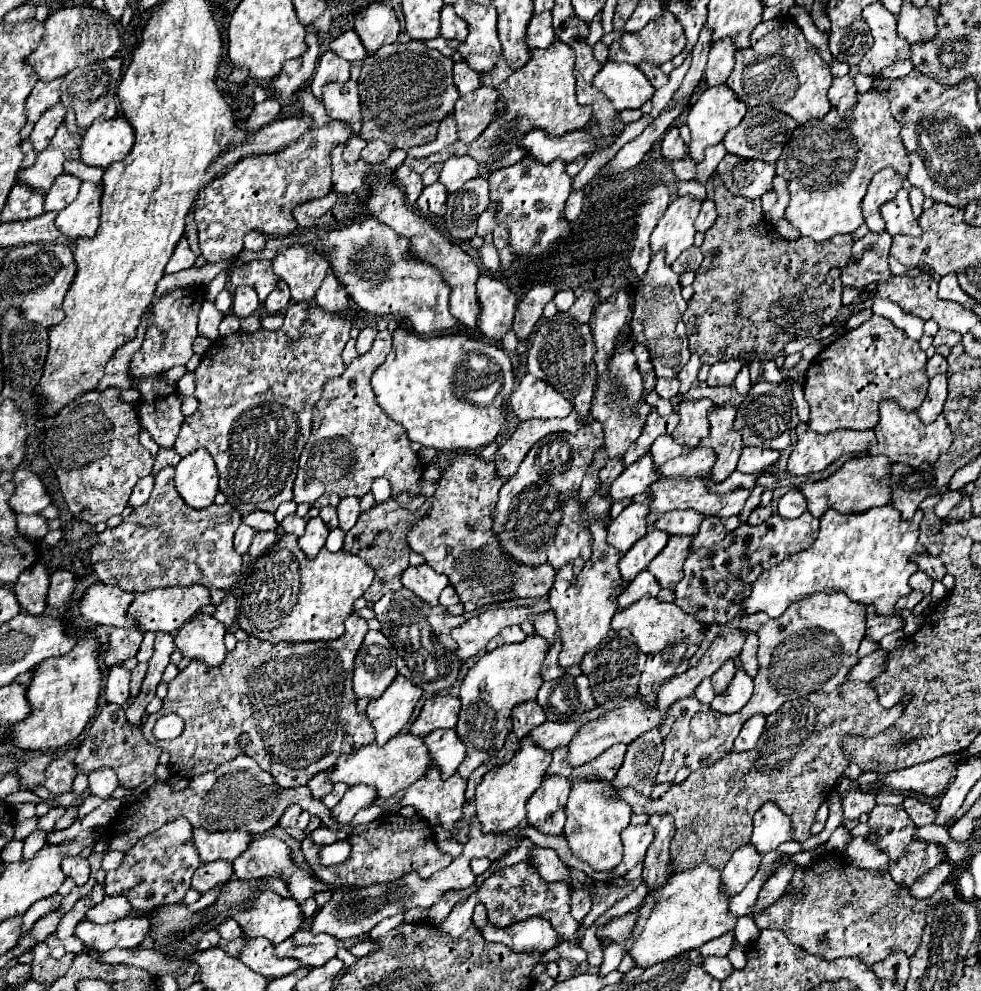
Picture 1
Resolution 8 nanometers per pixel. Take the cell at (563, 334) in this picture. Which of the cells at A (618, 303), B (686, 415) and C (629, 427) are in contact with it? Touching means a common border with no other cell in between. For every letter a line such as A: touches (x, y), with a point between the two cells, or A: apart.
A: touches (594, 352)
B: apart
C: touches (593, 393)

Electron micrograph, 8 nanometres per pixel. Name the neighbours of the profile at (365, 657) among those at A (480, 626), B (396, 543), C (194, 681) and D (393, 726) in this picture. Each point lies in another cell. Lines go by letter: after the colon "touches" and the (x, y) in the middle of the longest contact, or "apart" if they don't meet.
A: apart
B: apart
C: touches (353, 666)
D: touches (386, 688)

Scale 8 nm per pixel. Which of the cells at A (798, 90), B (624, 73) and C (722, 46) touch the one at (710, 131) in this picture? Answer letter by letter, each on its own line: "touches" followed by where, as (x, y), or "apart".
A: touches (736, 95)
B: apart
C: touches (716, 85)

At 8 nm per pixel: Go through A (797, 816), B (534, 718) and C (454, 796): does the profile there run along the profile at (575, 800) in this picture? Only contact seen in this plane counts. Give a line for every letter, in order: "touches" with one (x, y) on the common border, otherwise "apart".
A: touches (621, 799)
B: apart
C: apart

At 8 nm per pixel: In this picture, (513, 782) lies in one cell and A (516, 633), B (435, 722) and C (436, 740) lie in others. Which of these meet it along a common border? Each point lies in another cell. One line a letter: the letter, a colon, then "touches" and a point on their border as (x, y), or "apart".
A: apart
B: apart
C: apart

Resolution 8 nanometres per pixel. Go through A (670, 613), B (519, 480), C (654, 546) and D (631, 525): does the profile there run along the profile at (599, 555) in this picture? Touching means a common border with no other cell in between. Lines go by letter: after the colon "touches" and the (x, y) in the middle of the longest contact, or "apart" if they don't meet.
A: touches (612, 617)
B: touches (591, 548)
C: touches (619, 569)
D: touches (609, 543)

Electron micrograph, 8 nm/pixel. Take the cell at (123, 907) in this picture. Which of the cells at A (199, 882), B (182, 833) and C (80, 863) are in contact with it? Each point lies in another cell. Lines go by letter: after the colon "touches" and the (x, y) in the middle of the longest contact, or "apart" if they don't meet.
A: apart
B: touches (124, 897)
C: apart

